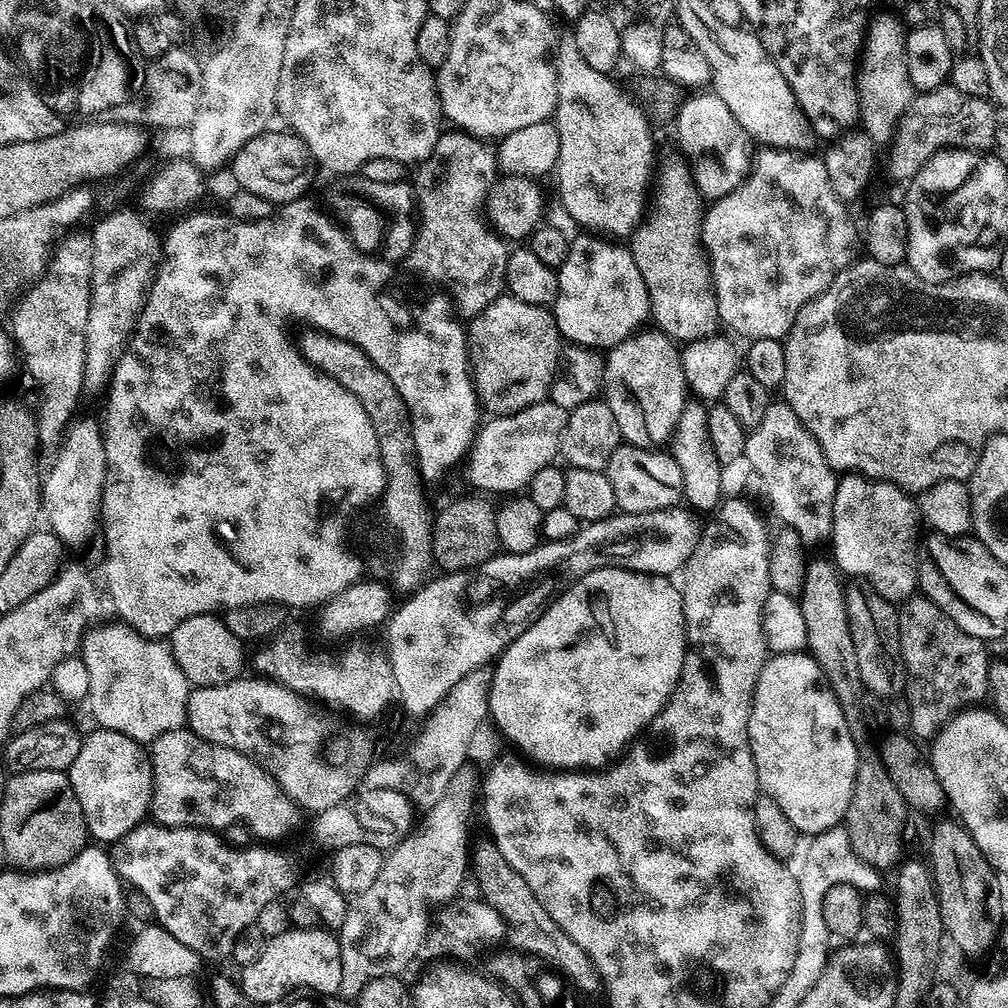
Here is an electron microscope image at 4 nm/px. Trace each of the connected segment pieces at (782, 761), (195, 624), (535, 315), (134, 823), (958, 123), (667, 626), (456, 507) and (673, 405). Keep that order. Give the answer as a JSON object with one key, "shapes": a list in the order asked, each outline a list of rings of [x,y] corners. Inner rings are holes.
{"shapes":[[[[807,651],[778,652],[765,659],[762,670],[756,675],[752,695],[748,745],[752,748],[759,791],[782,806],[782,814],[790,818],[797,833],[814,835],[830,831],[843,821],[848,799],[852,796],[852,781],[856,779],[856,744],[857,737],[853,736],[838,698],[834,698],[830,690],[828,679]]],[[[219,615],[195,616],[192,620],[184,620],[172,632],[170,647],[182,674],[189,685],[201,688],[202,686],[222,686],[226,682],[237,679],[241,675],[240,667],[244,664],[242,641],[231,633]]],[[[502,294],[497,300],[490,302],[486,310],[471,317],[469,324],[472,325],[466,331],[466,339],[472,382],[476,385],[476,398],[485,413],[513,416],[518,410],[529,408],[531,404],[536,404],[549,395],[562,360],[562,337],[555,315],[547,307],[522,302],[510,294]]],[[[97,727],[83,737],[78,758],[66,771],[70,778],[70,786],[74,786],[74,794],[78,794],[78,803],[82,805],[82,814],[88,823],[88,835],[93,841],[123,841],[124,837],[145,823],[152,802],[152,762],[147,751],[142,749],[141,741],[132,740],[126,734],[115,732],[109,728]]],[[[951,86],[920,92],[913,95],[908,109],[897,122],[896,132],[887,145],[888,176],[892,180],[907,182],[922,170],[922,166],[931,156],[958,148],[983,153],[993,147],[995,138],[996,112],[985,97],[970,96]]],[[[605,570],[602,572],[591,572],[586,574],[582,579],[577,580],[575,584],[565,587],[563,589],[564,596],[557,595],[554,602],[549,603],[545,611],[541,612],[540,619],[535,620],[529,628],[527,628],[518,639],[513,640],[508,645],[507,649],[500,653],[498,659],[495,661],[494,671],[492,672],[492,691],[490,693],[490,720],[492,724],[498,726],[498,732],[501,737],[506,741],[509,740],[512,744],[517,744],[518,747],[524,748],[524,752],[528,756],[533,756],[540,764],[572,764],[568,766],[600,766],[605,763],[604,756],[615,757],[616,751],[627,749],[630,742],[637,739],[640,727],[643,729],[645,726],[651,725],[653,716],[657,716],[660,710],[666,706],[670,693],[676,688],[676,682],[679,677],[682,666],[684,665],[684,654],[686,651],[686,633],[684,630],[684,598],[683,595],[678,594],[672,588],[668,588],[669,581],[664,578],[653,578],[647,576],[645,572],[625,572],[623,570]]],[[[480,494],[464,496],[453,504],[448,504],[434,516],[432,525],[432,558],[440,564],[445,573],[466,572],[485,564],[490,557],[497,555],[500,539],[496,529],[496,508],[491,499]]],[[[659,330],[644,331],[637,331],[627,336],[621,344],[607,349],[605,356],[608,357],[604,356],[602,360],[602,398],[614,413],[614,422],[618,422],[618,430],[627,443],[656,450],[667,445],[672,439],[676,417],[680,415],[682,407],[680,394],[684,388],[678,365],[677,345]]]]}

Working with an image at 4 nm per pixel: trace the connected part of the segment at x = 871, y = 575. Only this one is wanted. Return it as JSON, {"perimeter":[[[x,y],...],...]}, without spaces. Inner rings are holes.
{"perimeter":[[[844,474],[836,481],[836,493],[834,494],[834,518],[832,519],[832,534],[830,545],[832,544],[831,559],[845,577],[861,576],[864,580],[872,583],[872,588],[884,600],[897,600],[903,602],[917,591],[918,581],[916,569],[918,567],[918,555],[916,556],[916,520],[918,524],[918,504],[915,499],[905,489],[897,488],[895,484],[886,484],[883,480],[870,480],[859,474]]]}

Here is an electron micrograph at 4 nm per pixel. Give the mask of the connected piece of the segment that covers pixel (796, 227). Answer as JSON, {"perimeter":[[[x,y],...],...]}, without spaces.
{"perimeter":[[[760,150],[755,153],[752,157],[752,167],[748,173],[748,177],[743,180],[741,184],[738,185],[738,187],[735,188],[733,192],[730,192],[723,196],[722,198],[718,198],[717,200],[711,201],[703,209],[702,212],[702,219],[700,221],[700,243],[706,253],[706,259],[708,262],[708,267],[710,269],[710,275],[712,277],[712,293],[716,296],[716,315],[718,317],[719,323],[721,325],[724,324],[726,327],[729,328],[727,331],[729,333],[737,332],[740,336],[745,336],[745,341],[751,342],[754,340],[761,340],[762,338],[770,338],[771,340],[779,340],[783,341],[785,337],[787,337],[788,332],[792,329],[792,323],[796,321],[796,315],[803,310],[804,307],[806,307],[811,300],[816,299],[817,296],[822,295],[826,291],[826,289],[830,286],[830,282],[834,282],[834,278],[840,271],[842,271],[844,268],[848,267],[849,264],[853,263],[854,255],[852,256],[852,243],[857,243],[858,240],[858,232],[856,229],[856,232],[854,229],[852,229],[852,220],[850,217],[848,217],[848,212],[846,209],[845,201],[839,200],[839,198],[836,197],[834,194],[834,190],[830,186],[830,182],[828,181],[828,175],[826,174],[826,170],[824,169],[824,161],[823,159],[816,158],[816,160],[804,156],[808,154],[801,154],[800,152],[785,152],[783,150]]]}

